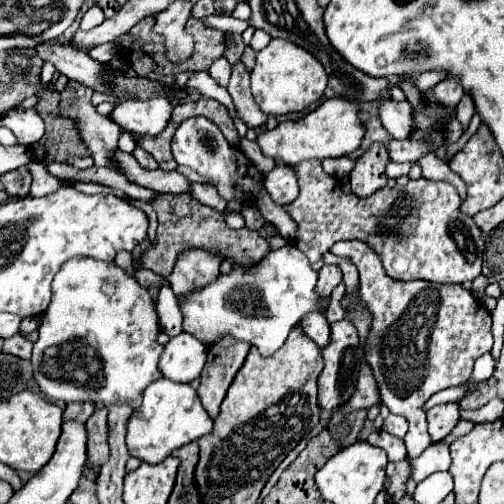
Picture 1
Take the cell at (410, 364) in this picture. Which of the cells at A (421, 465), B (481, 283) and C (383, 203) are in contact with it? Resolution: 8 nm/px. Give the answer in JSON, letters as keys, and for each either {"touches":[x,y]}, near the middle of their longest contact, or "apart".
{"A":{"touches":[422,452]},"B":{"touches":[475,296]},"C":{"touches":[385,267]}}

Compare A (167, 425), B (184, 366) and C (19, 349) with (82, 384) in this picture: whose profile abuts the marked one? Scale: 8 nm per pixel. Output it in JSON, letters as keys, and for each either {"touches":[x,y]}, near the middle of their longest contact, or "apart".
{"A":{"touches":[143,393]},"B":{"touches":[158,362]},"C":{"touches":[31,351]}}

